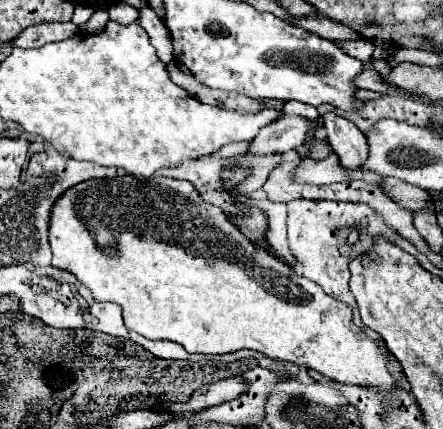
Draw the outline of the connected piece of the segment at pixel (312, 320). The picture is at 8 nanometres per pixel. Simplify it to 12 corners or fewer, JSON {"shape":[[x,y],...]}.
{"shape":[[82,181],[52,267],[188,353],[388,389],[352,309],[190,181]]}

